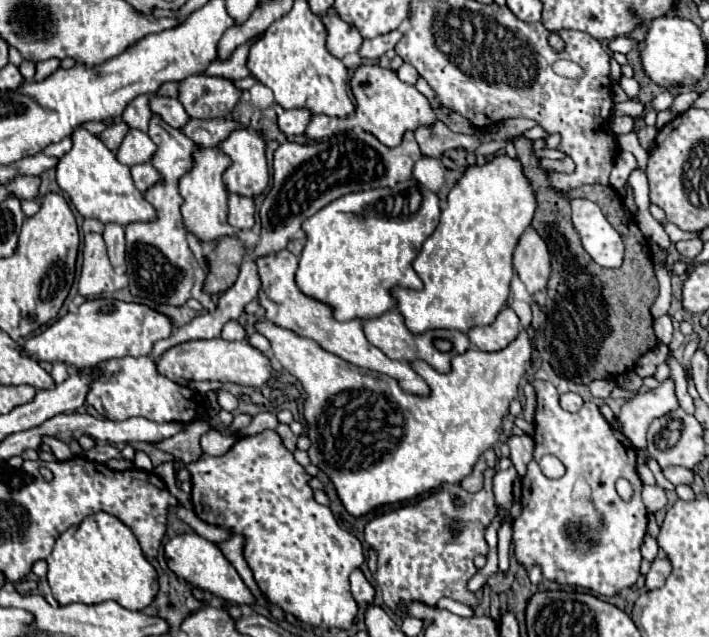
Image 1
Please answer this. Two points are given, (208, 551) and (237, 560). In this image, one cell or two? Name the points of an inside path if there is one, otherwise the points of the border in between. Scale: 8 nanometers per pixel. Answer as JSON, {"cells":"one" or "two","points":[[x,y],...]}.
{"cells":"two","points":[[218,543],[227,560],[237,569],[243,582],[259,601]]}

